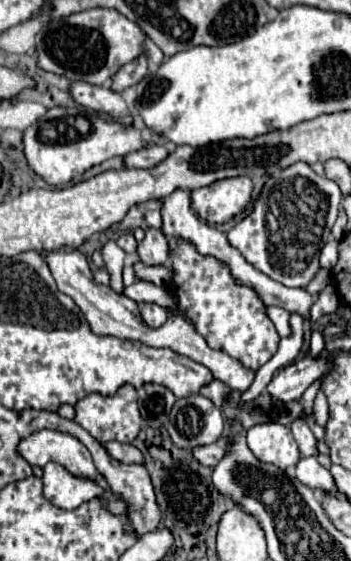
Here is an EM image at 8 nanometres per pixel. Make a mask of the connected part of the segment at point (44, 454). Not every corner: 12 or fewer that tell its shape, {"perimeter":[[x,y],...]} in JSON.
{"perimeter":[[40,430],[18,444],[30,466],[62,464],[106,488],[110,512],[126,514],[78,438]]}

